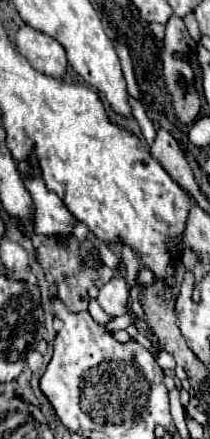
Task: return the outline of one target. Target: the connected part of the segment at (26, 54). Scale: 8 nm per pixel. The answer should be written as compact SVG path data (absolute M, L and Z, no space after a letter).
M24 25L16 33L16 49L36 71L58 79L66 75L66 51L56 39Z

